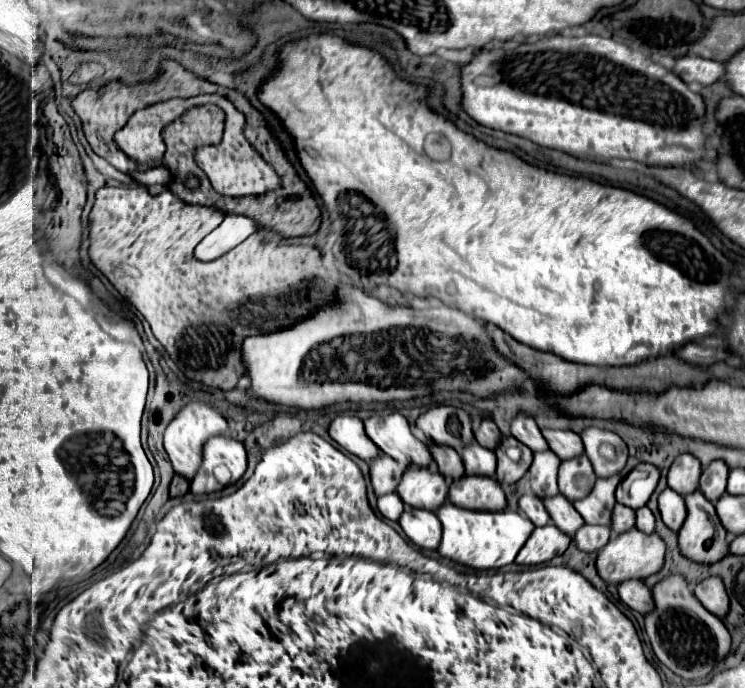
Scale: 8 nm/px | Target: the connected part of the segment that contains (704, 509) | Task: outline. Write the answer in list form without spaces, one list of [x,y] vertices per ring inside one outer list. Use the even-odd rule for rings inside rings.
[[[695,490],[685,496],[687,520],[679,530],[679,550],[697,564],[715,564],[729,554],[727,530],[721,526],[713,504]]]

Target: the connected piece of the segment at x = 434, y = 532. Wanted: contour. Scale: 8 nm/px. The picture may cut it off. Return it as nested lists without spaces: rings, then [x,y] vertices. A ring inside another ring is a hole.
[[[405,506],[405,512],[399,518],[399,526],[405,536],[423,550],[435,550],[441,540],[441,522],[429,510]]]

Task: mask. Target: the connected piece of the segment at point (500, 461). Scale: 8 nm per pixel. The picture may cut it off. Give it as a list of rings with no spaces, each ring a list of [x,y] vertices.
[[[499,446],[495,454],[497,454],[497,480],[501,484],[515,484],[519,478],[523,478],[523,474],[529,470],[529,464],[533,460],[531,452],[527,450],[527,454],[521,456],[519,462],[513,462],[511,458],[507,458],[505,446]]]

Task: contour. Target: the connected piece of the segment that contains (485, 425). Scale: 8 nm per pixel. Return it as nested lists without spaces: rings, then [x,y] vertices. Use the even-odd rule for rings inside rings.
[[[485,418],[479,426],[479,430],[475,432],[475,438],[483,448],[493,450],[493,448],[497,448],[497,440],[501,440],[501,432],[491,418]]]

